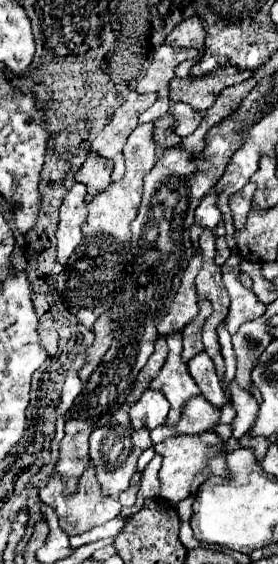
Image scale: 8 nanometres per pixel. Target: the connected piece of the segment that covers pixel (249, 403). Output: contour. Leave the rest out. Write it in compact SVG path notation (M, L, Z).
M236 379L230 381L230 393L232 393L232 405L236 407L236 413L238 413L236 419L234 419L234 423L232 423L232 427L234 427L234 437L240 439L240 437L246 435L246 433L250 431L250 427L254 425L256 413L258 413L258 403L256 403L256 399L254 399L248 391L244 391L244 389L236 383Z

